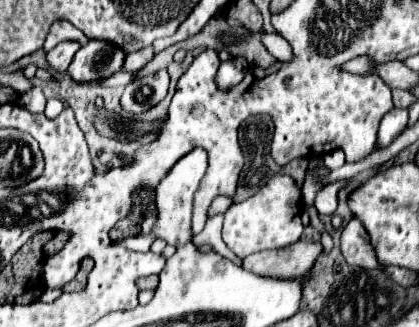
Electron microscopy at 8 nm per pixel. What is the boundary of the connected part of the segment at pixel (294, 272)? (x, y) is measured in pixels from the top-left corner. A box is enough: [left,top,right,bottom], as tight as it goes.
[243,240,321,280]

